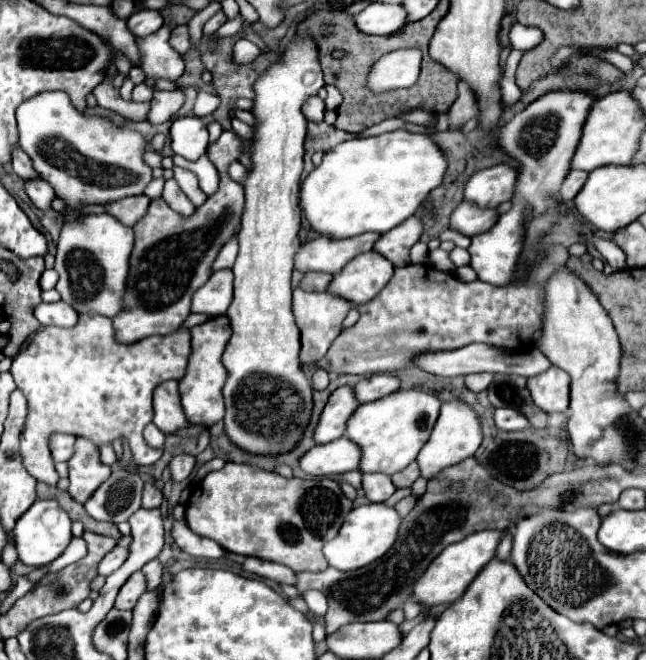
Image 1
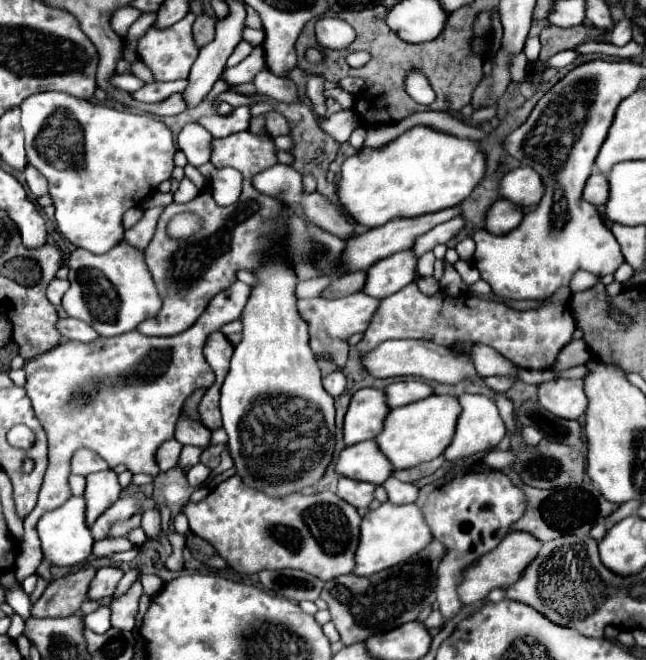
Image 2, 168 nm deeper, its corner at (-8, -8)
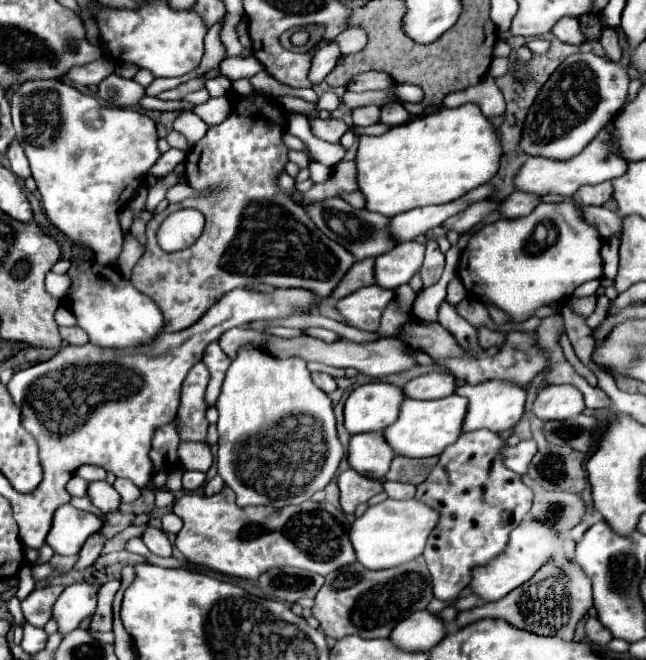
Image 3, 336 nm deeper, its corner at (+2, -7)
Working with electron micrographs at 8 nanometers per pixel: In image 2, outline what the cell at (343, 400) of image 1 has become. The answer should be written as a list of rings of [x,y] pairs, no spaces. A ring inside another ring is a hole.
[[[368,387],[356,391],[344,419],[344,443],[354,445],[374,439],[382,431],[382,419],[386,419],[388,411],[384,389]]]

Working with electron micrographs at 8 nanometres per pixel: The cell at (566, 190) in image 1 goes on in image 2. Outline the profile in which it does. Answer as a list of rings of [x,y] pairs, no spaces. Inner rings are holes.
[[[592,173],[584,187],[584,199],[596,207],[604,205],[608,199],[608,175]]]

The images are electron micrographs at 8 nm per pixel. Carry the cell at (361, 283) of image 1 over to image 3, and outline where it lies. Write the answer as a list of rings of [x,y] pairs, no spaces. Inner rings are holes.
[[[402,242],[392,250],[376,256],[374,284],[384,288],[398,288],[406,284],[422,266],[424,246],[418,242]]]

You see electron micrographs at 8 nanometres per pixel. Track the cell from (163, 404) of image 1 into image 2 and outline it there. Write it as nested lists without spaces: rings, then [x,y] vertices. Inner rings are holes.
[[[180,417],[176,423],[176,441],[180,441],[182,445],[194,445],[206,449],[210,445],[210,431],[204,425]]]

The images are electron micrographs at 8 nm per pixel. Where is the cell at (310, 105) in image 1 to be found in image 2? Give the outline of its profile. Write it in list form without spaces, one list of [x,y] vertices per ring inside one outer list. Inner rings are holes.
[[[310,75],[310,79],[308,79],[308,97],[312,99],[312,103],[314,103],[314,107],[316,107],[316,113],[320,115],[320,117],[324,117],[326,115],[326,105],[324,105],[324,101],[326,101],[326,97],[324,97],[324,81],[326,79],[322,79],[322,75]]]

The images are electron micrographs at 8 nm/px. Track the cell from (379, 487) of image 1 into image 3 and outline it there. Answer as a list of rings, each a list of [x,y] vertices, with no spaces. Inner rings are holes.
[[[384,482],[384,490],[390,498],[394,500],[406,500],[406,498],[412,498],[414,492],[416,492],[416,486],[412,484],[400,484],[400,482]]]

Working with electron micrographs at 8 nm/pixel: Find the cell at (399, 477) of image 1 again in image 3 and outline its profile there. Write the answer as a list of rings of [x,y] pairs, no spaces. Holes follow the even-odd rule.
[[[438,456],[414,460],[414,458],[394,458],[392,466],[386,474],[388,480],[398,480],[398,482],[408,482],[408,484],[420,484],[428,472],[436,466]]]

